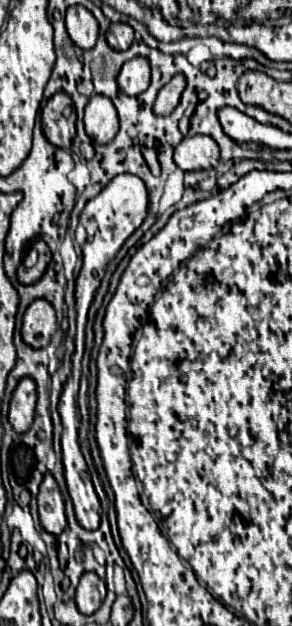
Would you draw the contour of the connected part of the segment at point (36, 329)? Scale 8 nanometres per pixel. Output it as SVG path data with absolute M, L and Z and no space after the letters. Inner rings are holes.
M35 300L33 304L29 304L21 328L23 342L31 348L43 348L49 344L55 330L57 330L57 320L53 306L47 300Z

